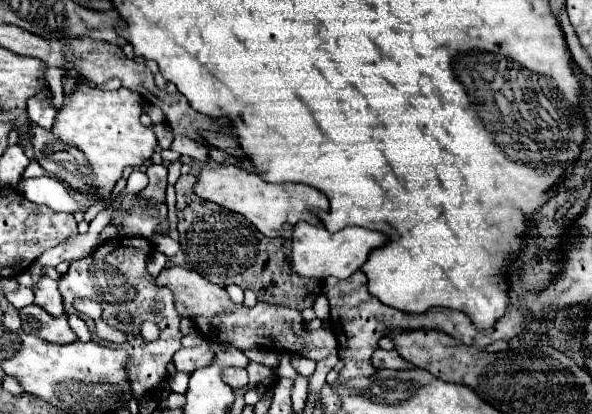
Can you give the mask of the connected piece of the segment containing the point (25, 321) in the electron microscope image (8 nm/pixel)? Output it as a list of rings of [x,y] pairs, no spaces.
[[[36,304],[22,308],[20,316],[22,316],[22,330],[26,334],[36,334],[54,344],[70,344],[78,340],[68,324],[68,316],[54,318]]]

